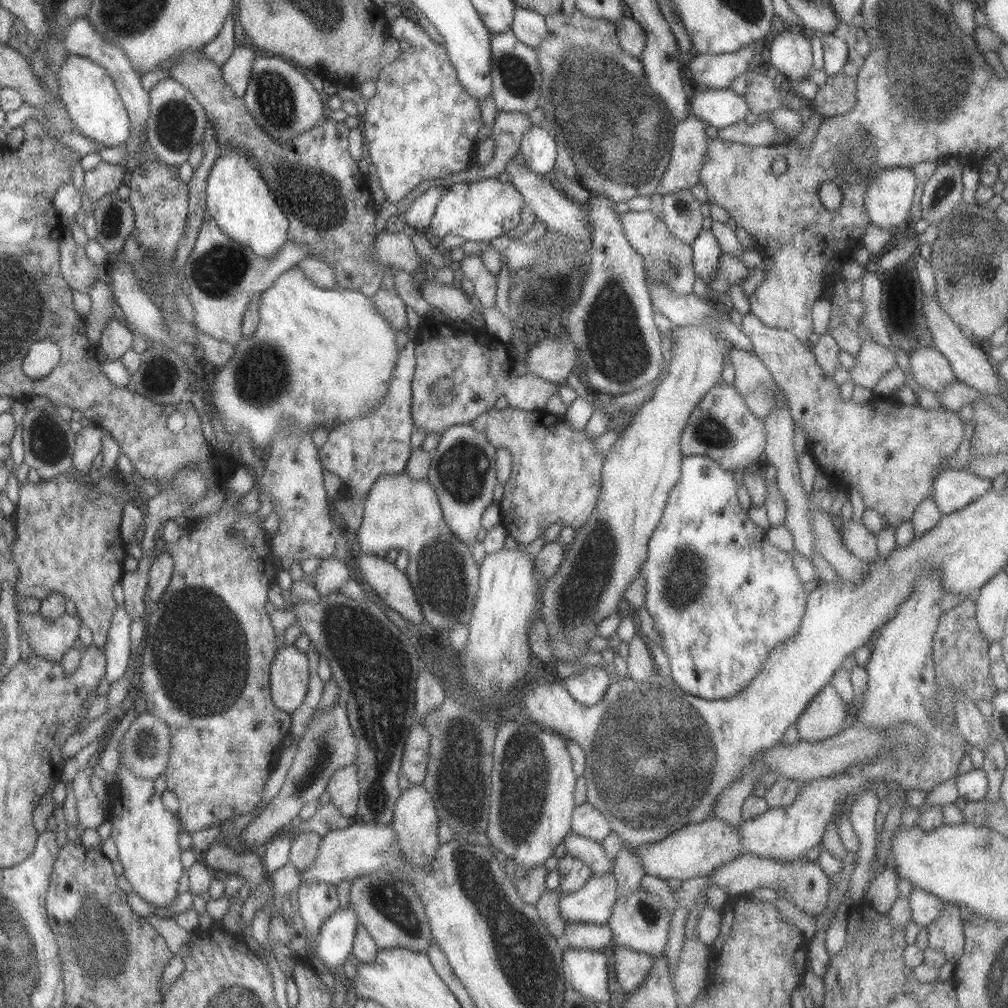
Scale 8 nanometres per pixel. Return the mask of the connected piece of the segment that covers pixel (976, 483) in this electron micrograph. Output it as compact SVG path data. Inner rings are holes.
M949 466L944 468L944 470L941 469L931 484L933 501L937 505L937 509L939 509L941 515L946 515L957 510L961 511L967 507L967 504L972 504L973 500L982 496L990 488L988 480L974 476L967 469L956 470L951 469Z

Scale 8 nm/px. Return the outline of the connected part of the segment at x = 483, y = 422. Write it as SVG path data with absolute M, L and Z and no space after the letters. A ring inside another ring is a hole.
M509 406L502 409L491 408L477 415L470 425L475 431L483 433L493 448L505 448L511 455L511 474L503 484L503 497L497 506L500 526L515 543L529 545L551 524L561 524L562 527L575 530L587 521L597 501L602 468L603 454L595 451L594 438L584 431L571 430L561 417L544 410L519 410Z

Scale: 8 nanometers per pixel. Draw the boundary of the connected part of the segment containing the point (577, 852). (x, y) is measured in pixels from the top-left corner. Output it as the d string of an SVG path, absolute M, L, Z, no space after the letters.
M571 831L563 836L563 843L565 845L565 854L586 864L592 875L610 872L611 859L605 855L601 843L573 834Z

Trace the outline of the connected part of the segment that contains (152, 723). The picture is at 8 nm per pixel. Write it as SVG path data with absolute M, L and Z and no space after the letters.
M145 713L135 717L119 741L119 756L135 777L154 780L165 770L170 734L161 719Z

